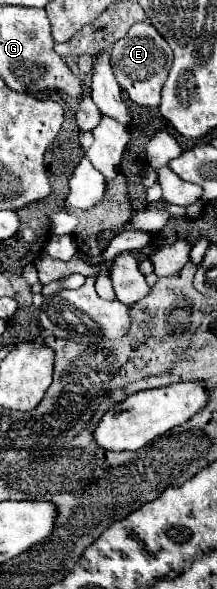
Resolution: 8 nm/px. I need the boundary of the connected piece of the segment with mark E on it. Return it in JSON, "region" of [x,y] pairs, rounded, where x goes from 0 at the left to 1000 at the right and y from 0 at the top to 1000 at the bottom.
{"region":[[[636,37],[599,48],[599,54],[544,68],[516,78],[507,88],[507,112],[516,122],[581,160],[599,160],[599,170],[636,180],[737,180],[737,156],[747,143],[774,132],[774,119],[793,112],[793,85],[774,71],[728,58],[728,51],[682,37]]]}

